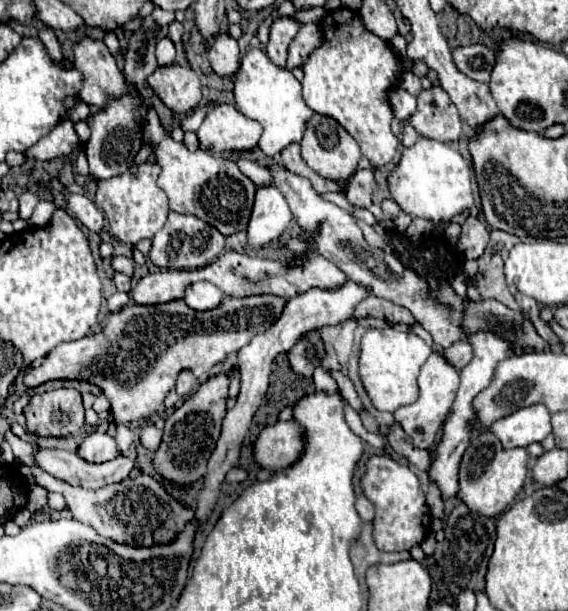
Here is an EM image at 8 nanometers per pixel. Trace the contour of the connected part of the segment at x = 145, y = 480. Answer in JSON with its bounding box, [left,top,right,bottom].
[20,463,194,547]

